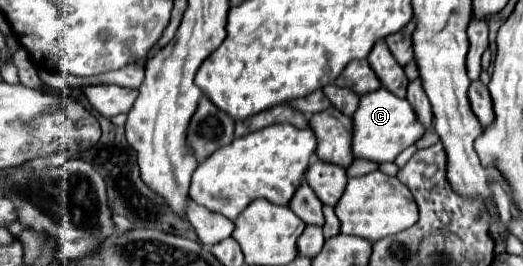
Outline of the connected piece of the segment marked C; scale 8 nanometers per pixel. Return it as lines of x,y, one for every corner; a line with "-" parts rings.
386,89
362,95
356,113
352,115
352,155
354,159
370,159
376,163
394,161
400,151
414,145
424,135
422,123
414,117
414,111
406,99
392,95

